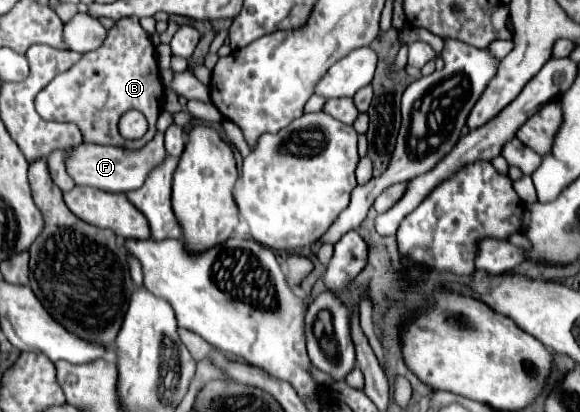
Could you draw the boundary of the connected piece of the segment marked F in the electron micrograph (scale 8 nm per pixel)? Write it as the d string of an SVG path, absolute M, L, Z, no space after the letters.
M155 133L155 137L139 151L129 151L121 147L111 145L95 145L95 143L81 143L67 149L67 173L75 181L75 185L87 185L101 191L113 191L113 193L127 193L133 189L139 189L149 171L159 165L165 159L165 145L163 145L163 133Z

